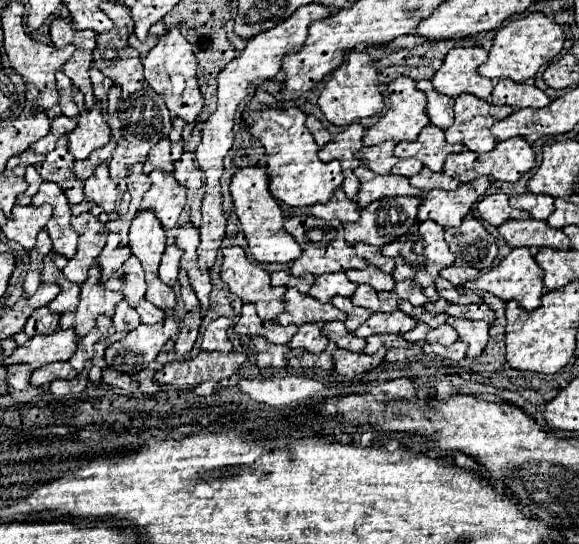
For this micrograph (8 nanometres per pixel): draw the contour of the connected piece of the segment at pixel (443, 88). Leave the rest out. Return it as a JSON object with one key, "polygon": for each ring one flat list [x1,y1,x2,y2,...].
{"polygon":[[453,47,449,49,443,67,431,79,437,93,457,97,471,93,479,99,487,99,493,91,493,83,477,73,477,67,487,61,483,47]]}

